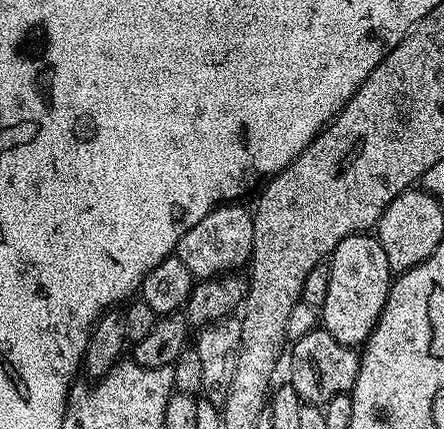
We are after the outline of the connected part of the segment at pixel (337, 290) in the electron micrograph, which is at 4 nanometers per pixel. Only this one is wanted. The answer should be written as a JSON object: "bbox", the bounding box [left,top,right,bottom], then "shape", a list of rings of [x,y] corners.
{"bbox":[318,234,394,346],"shape":[[[357,234],[347,236],[328,257],[328,285],[326,302],[318,309],[322,327],[338,342],[349,346],[363,345],[374,330],[382,310],[386,306],[388,291],[392,289],[394,274],[386,262],[386,254],[376,241],[375,235]]]}

